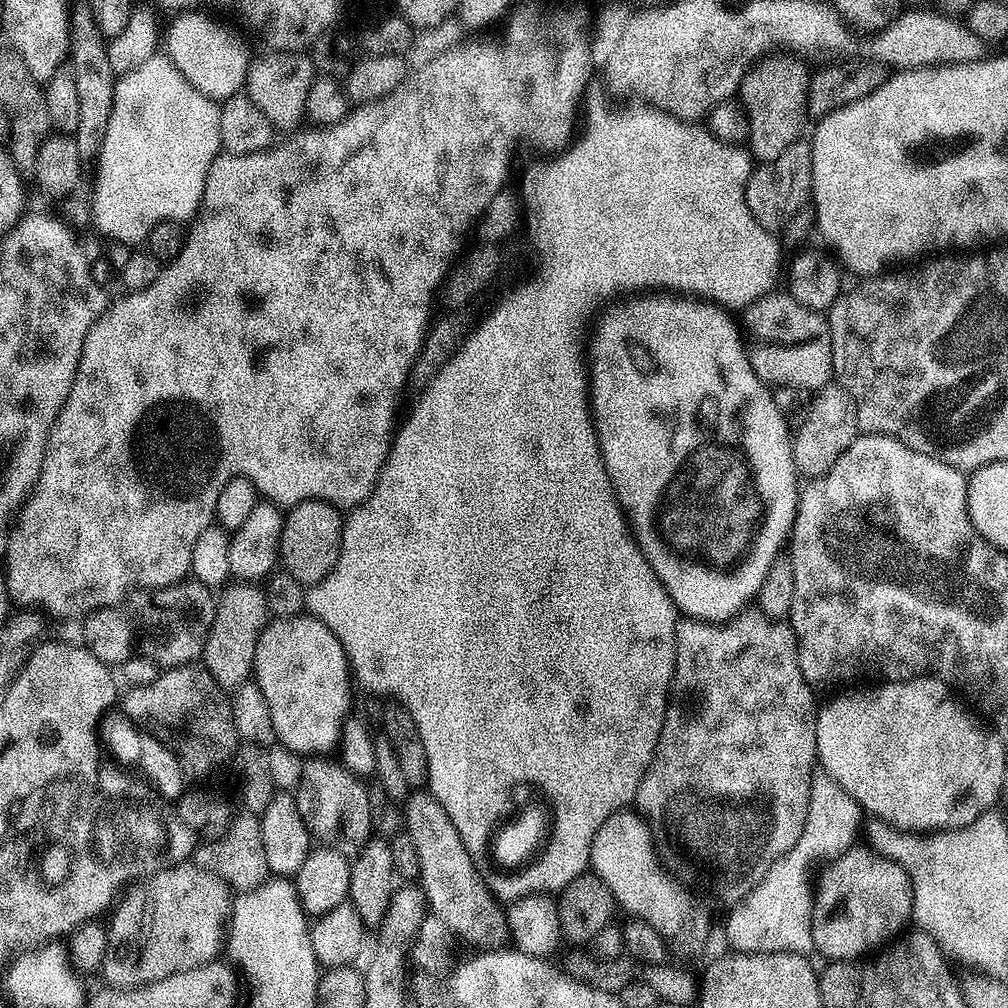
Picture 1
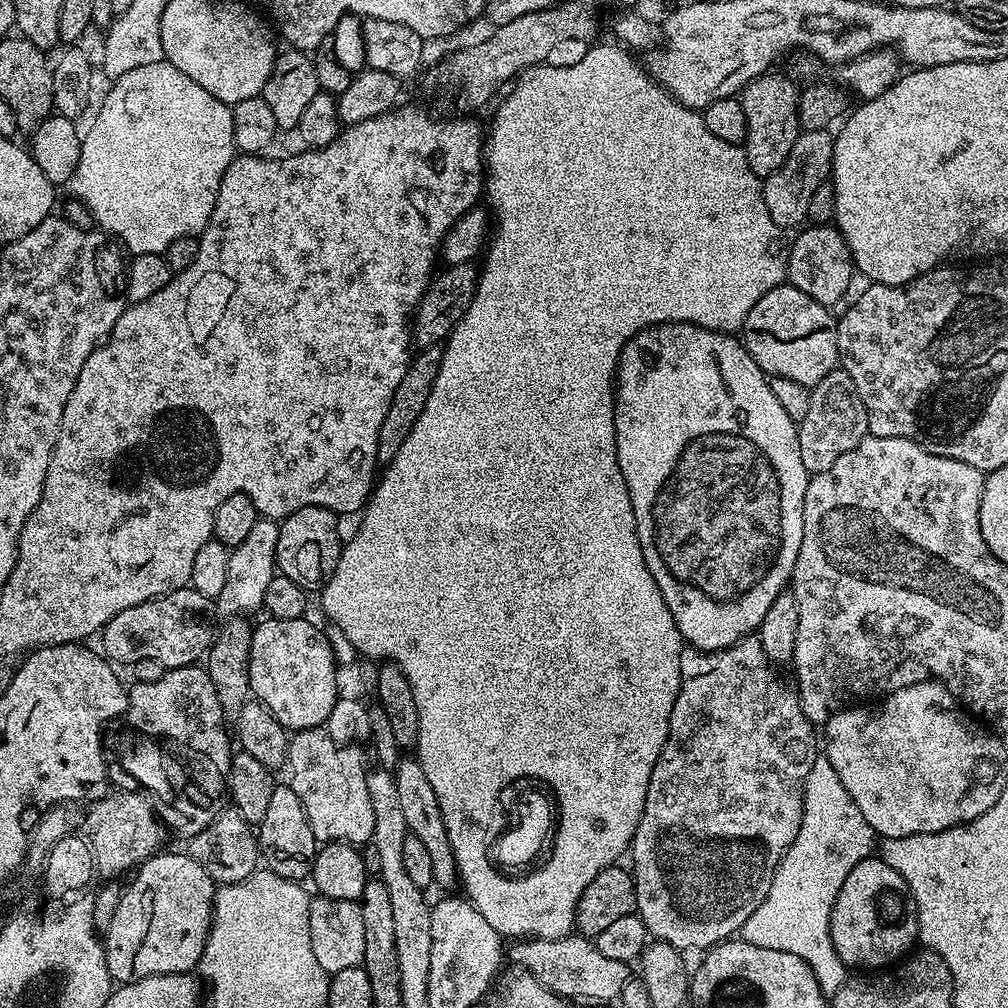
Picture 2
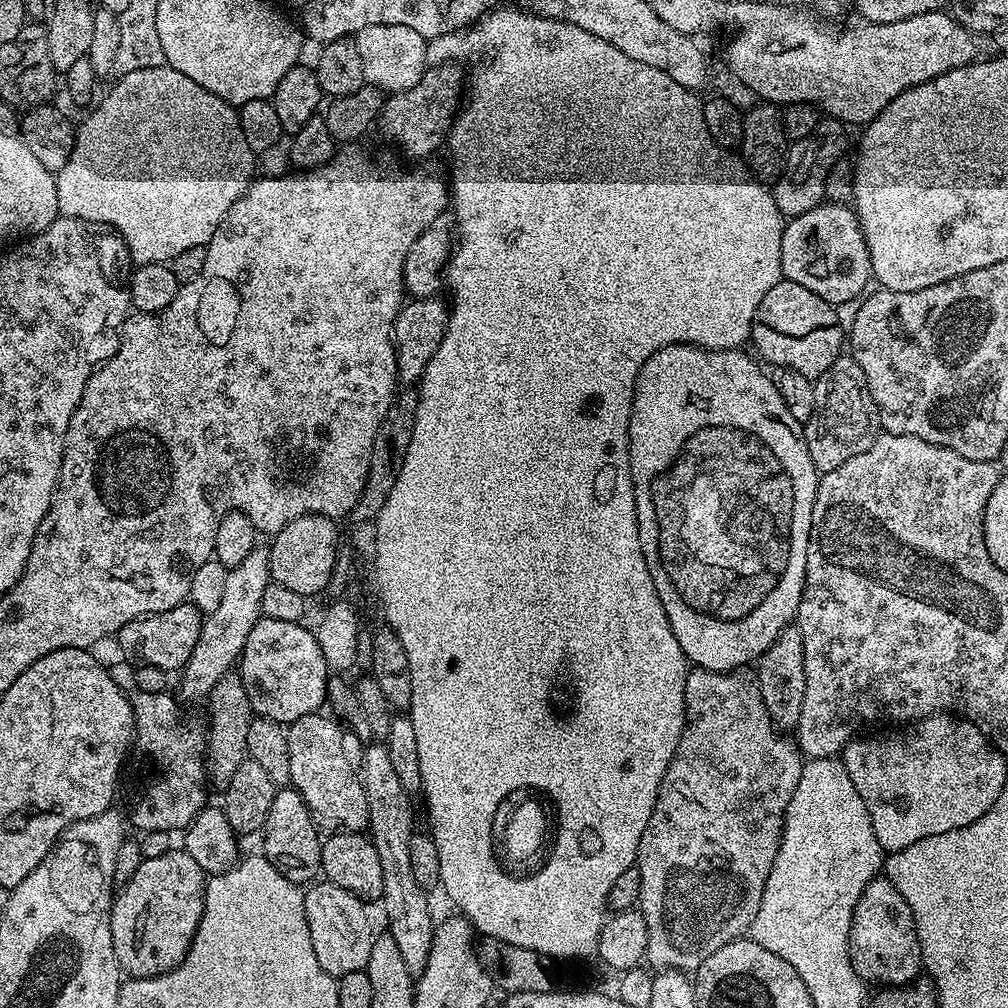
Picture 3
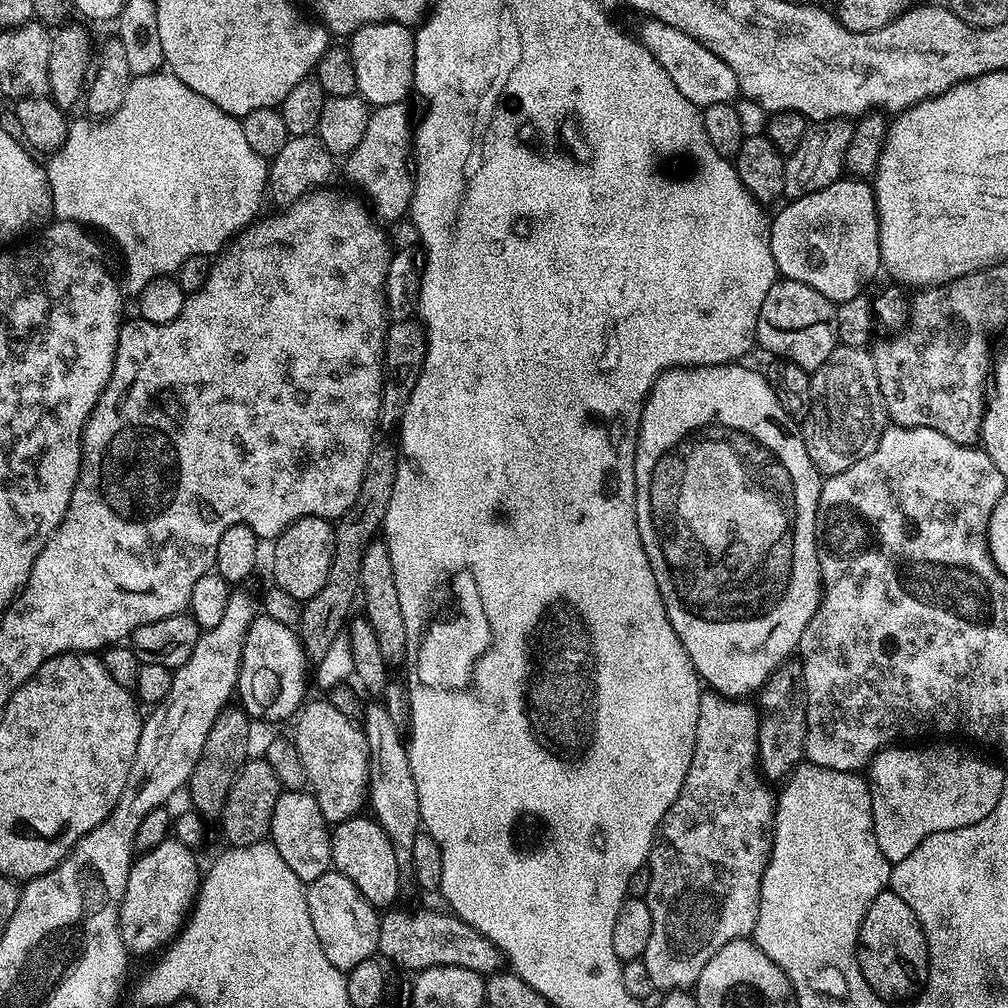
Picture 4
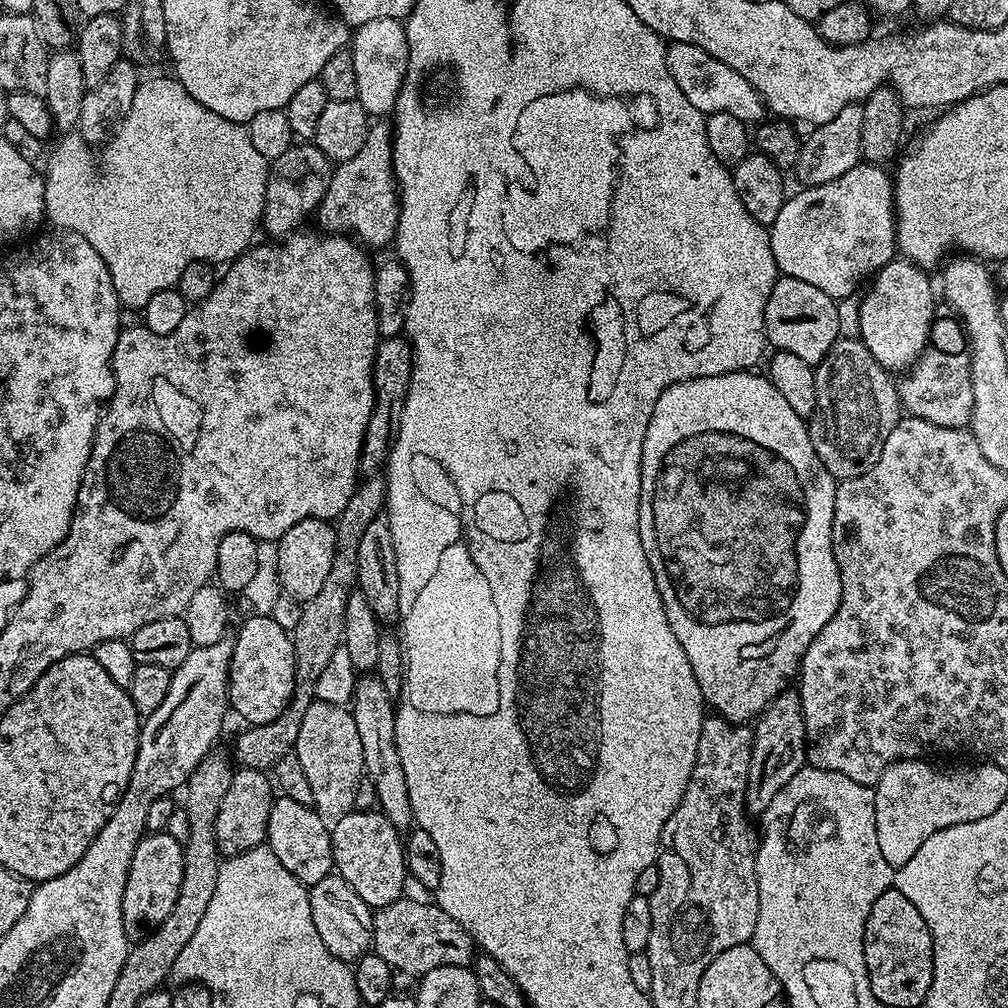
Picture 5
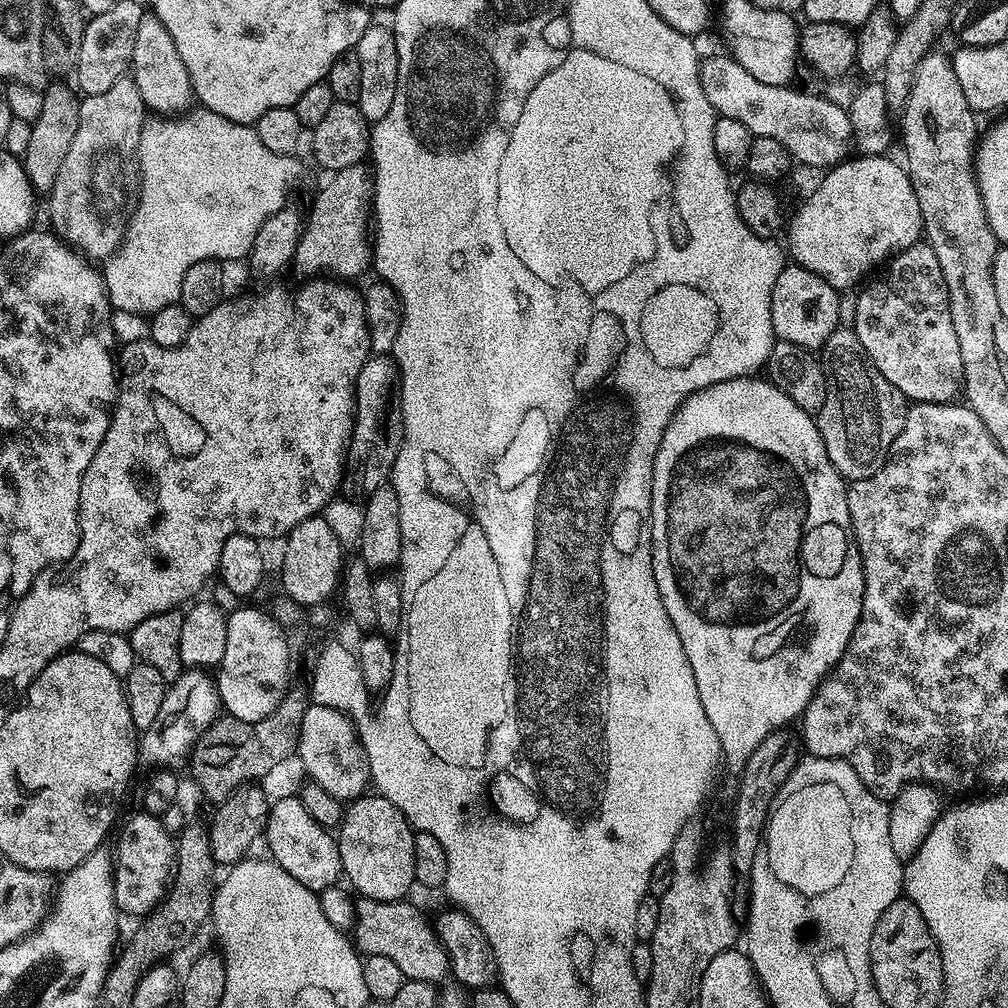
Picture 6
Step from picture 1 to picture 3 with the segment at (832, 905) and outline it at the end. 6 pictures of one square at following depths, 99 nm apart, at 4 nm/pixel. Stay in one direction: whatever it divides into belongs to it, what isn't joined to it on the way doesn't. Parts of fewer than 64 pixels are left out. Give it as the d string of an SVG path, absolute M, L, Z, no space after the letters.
M887 878L871 880L858 898L858 906L852 912L850 926L850 962L854 970L869 985L899 986L917 979L922 972L920 943L916 937L914 914L906 906L906 898Z

